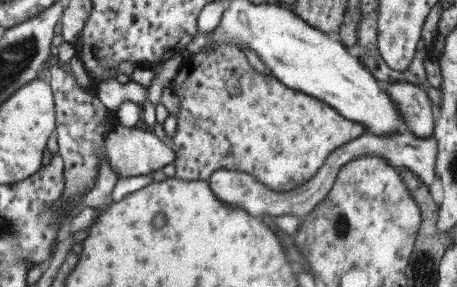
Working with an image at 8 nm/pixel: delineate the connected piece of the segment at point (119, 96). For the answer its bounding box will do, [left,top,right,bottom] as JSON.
[94,78,149,111]

